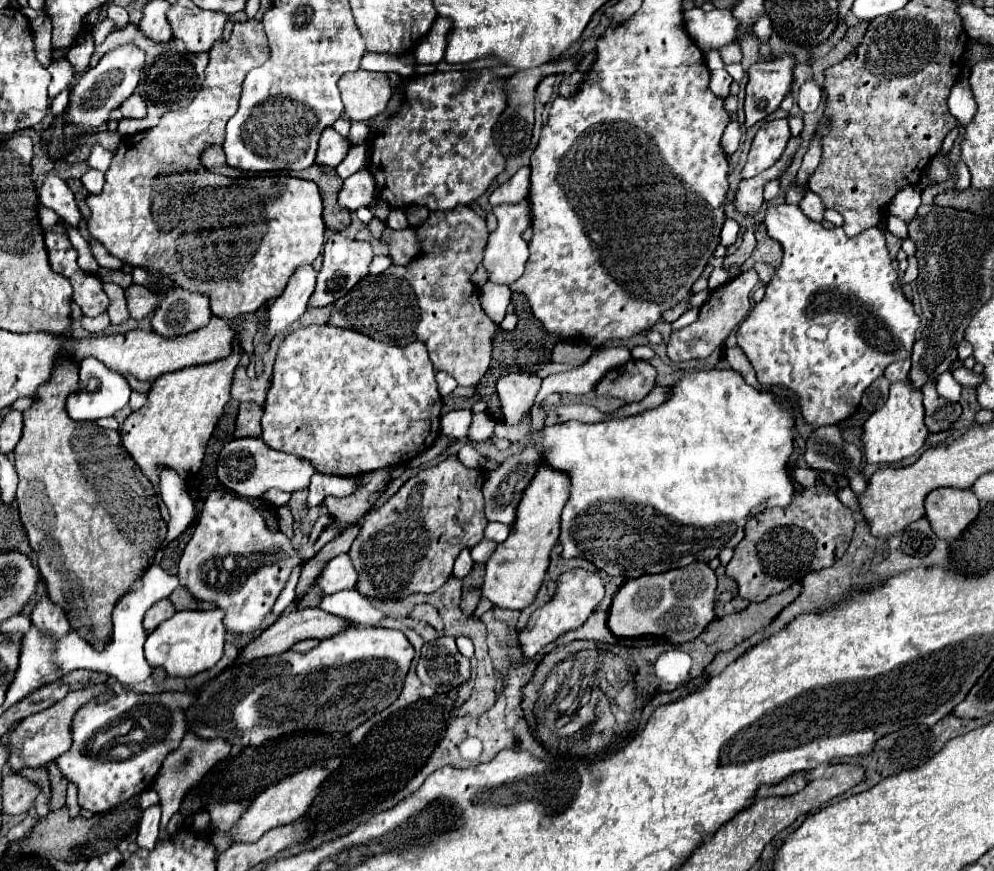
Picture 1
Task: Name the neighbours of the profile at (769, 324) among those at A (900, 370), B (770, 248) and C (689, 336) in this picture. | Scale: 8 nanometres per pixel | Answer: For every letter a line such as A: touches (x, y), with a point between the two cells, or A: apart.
A: touches (894, 362)
B: touches (775, 240)
C: touches (743, 319)

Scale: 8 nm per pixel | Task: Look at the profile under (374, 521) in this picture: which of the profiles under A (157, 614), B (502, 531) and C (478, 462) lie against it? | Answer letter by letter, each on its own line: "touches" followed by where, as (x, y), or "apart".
A: apart
B: touches (483, 529)
C: touches (469, 466)

